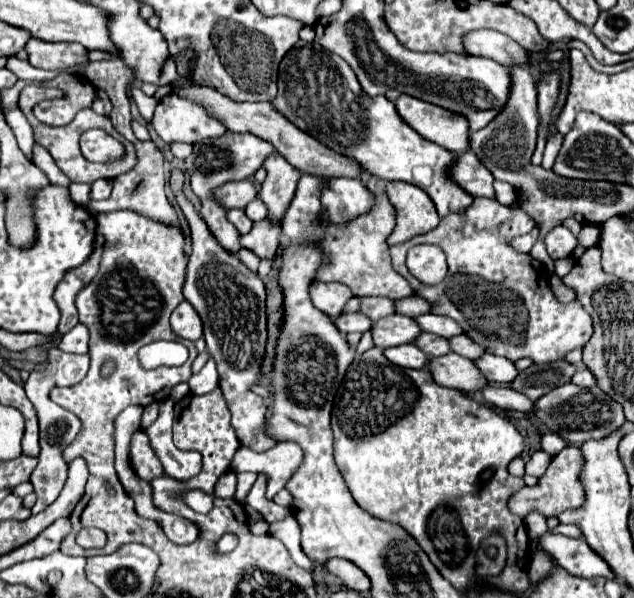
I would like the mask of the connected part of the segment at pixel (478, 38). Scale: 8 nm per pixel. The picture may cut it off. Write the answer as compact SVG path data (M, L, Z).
M476 30L462 36L464 50L474 56L492 58L504 66L516 64L516 62L528 62L526 50L512 42L512 38L496 32L496 30Z

